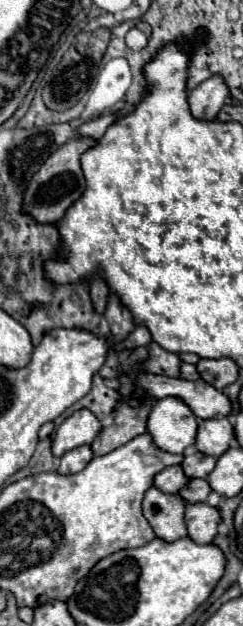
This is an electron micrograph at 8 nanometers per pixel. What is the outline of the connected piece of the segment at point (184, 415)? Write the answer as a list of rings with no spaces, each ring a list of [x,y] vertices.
[[[165,397],[153,405],[147,431],[159,449],[169,453],[183,453],[195,443],[197,417],[179,397]]]

